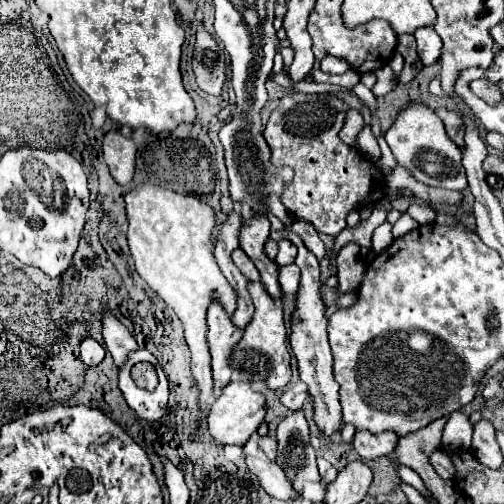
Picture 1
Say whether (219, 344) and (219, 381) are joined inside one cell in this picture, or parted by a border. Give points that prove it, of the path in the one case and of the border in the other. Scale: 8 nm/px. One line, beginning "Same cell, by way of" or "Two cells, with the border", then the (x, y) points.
Same cell, by way of (219, 363)

